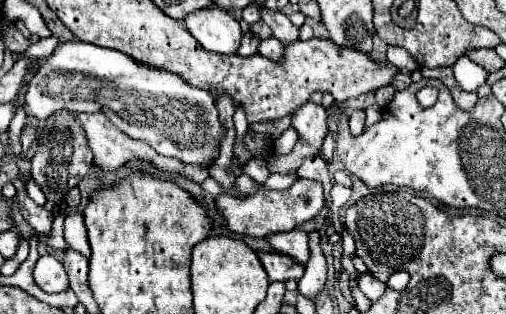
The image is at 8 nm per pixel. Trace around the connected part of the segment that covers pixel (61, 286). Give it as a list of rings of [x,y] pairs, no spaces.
[[[50,254],[38,258],[36,268],[34,268],[34,280],[36,280],[36,284],[38,284],[44,292],[48,292],[48,294],[60,294],[60,292],[70,290],[68,276],[66,276],[66,272],[64,272],[62,262],[56,260],[56,258],[50,256]]]

